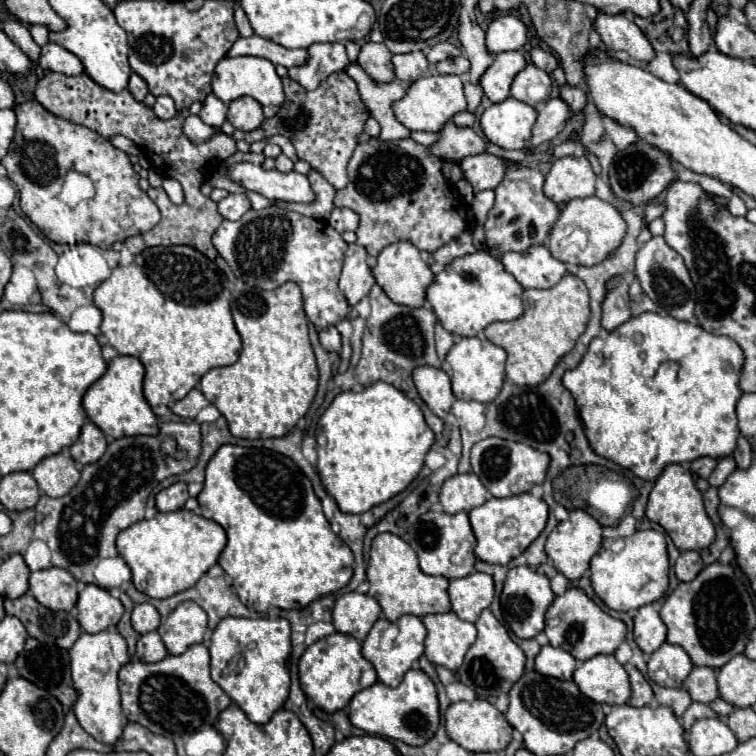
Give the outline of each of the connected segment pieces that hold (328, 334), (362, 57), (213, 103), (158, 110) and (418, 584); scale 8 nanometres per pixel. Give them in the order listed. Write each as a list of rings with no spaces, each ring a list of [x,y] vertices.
[[[327,327],[319,331],[319,341],[327,351],[339,351],[341,349],[341,335],[335,327]]]
[[[367,41],[361,47],[361,53],[359,53],[357,63],[377,83],[389,83],[395,77],[393,75],[393,69],[391,69],[391,51],[383,43]]]
[[[207,95],[207,99],[203,101],[203,107],[201,107],[201,121],[219,129],[225,121],[225,115],[227,115],[227,105],[223,101],[219,101],[215,95]]]
[[[167,95],[157,97],[157,103],[153,105],[153,113],[155,113],[159,119],[173,119],[173,117],[177,115],[177,109],[175,109],[173,99],[167,97]]]
[[[379,533],[369,551],[369,565],[367,565],[367,581],[369,593],[381,605],[385,617],[389,621],[397,621],[401,615],[417,615],[425,617],[427,613],[445,613],[451,609],[447,597],[449,581],[445,577],[425,575],[419,569],[417,553],[407,545],[401,537],[393,533]]]

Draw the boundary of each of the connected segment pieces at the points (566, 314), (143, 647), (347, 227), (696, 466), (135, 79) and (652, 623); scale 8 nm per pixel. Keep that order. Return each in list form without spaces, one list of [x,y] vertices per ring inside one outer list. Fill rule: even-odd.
[[[567,273],[557,285],[549,289],[525,289],[523,315],[515,321],[495,321],[485,327],[485,337],[507,351],[505,375],[515,385],[539,385],[543,383],[555,363],[573,349],[577,337],[583,333],[589,321],[589,295],[587,287],[577,275]]]
[[[151,631],[151,633],[145,633],[141,635],[141,639],[137,641],[137,653],[135,657],[143,663],[157,663],[161,661],[163,657],[167,655],[167,649],[159,637],[157,631]]]
[[[335,207],[333,213],[331,213],[331,217],[329,217],[329,225],[335,231],[339,231],[339,233],[343,233],[343,231],[357,231],[357,227],[359,227],[359,215],[355,211],[347,209],[347,207],[341,207],[341,209]]]
[[[699,457],[699,459],[689,463],[689,471],[699,475],[699,477],[703,477],[703,479],[707,479],[711,475],[711,471],[715,469],[715,465],[717,465],[717,459],[713,459],[713,457]]]
[[[131,73],[131,79],[129,79],[129,87],[127,87],[127,89],[131,91],[131,95],[133,95],[137,101],[143,101],[145,95],[149,93],[149,91],[147,91],[147,83],[145,83],[137,73]]]
[[[643,605],[637,615],[635,615],[635,643],[637,647],[651,655],[655,649],[659,649],[659,645],[665,641],[667,629],[663,627],[663,621],[659,617],[659,613],[653,609],[653,605]]]

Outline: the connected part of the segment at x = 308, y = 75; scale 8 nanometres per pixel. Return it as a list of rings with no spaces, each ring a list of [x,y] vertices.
[[[316,43],[307,49],[309,60],[303,67],[289,69],[289,77],[305,89],[315,89],[331,73],[341,71],[349,59],[341,43]]]

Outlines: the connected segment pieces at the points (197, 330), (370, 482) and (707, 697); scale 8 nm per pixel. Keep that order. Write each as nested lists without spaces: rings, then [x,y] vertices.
[[[157,247],[143,267],[119,265],[95,289],[95,305],[103,313],[101,333],[121,355],[137,357],[145,367],[143,395],[151,407],[181,401],[199,379],[223,365],[233,365],[241,337],[231,317],[231,293],[225,275],[193,247]]]
[[[377,381],[359,393],[339,393],[321,415],[315,431],[318,453],[317,471],[327,493],[337,501],[343,513],[365,513],[401,493],[421,471],[425,453],[433,445],[433,431],[427,427],[421,409],[405,393],[389,383]]]
[[[693,667],[689,677],[685,679],[683,687],[691,695],[691,699],[699,701],[699,703],[711,703],[713,699],[719,697],[715,671],[707,669],[707,667]]]

